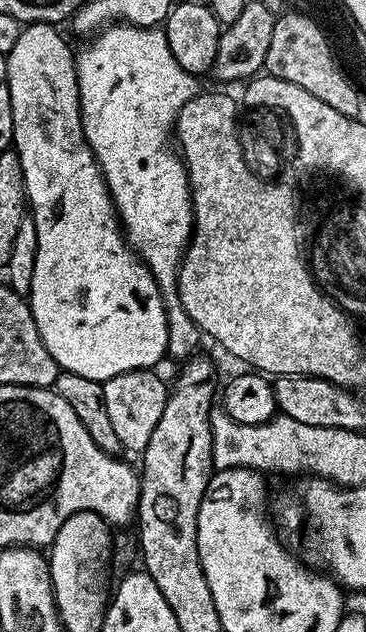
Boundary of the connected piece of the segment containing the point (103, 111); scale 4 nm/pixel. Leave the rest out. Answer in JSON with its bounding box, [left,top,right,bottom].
[76,30,201,358]

